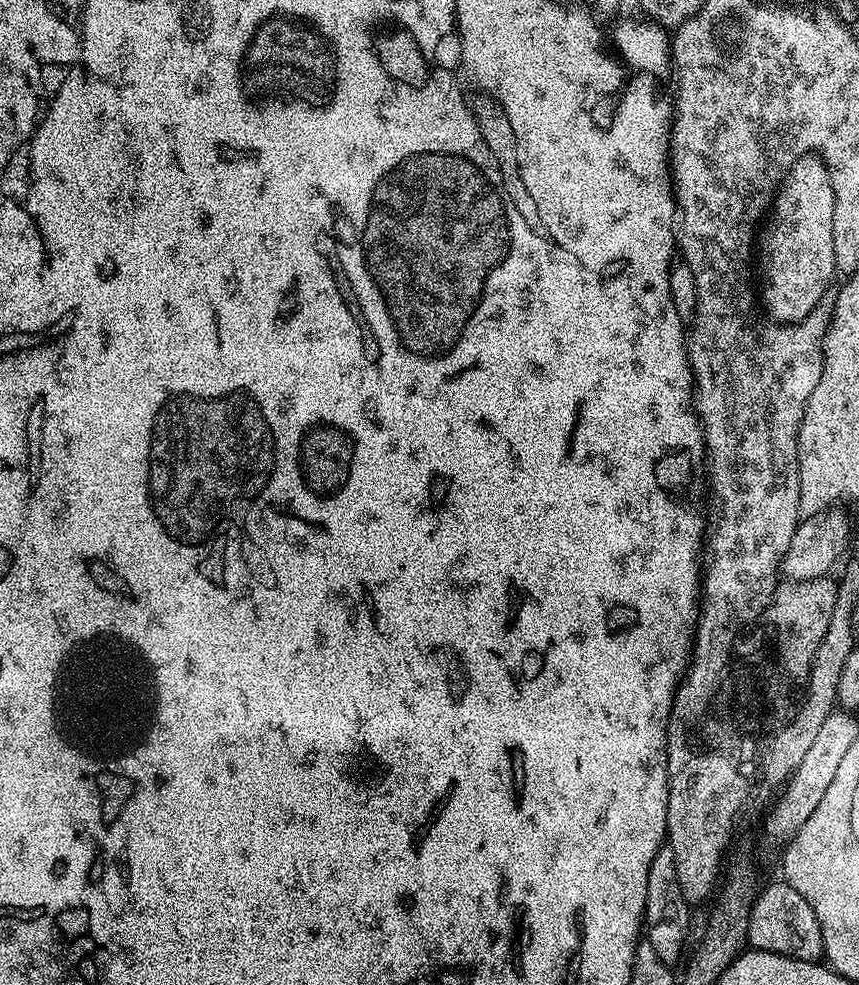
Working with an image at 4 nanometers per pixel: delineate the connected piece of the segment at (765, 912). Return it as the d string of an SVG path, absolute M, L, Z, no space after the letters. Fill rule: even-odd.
M787 882L767 884L761 887L754 906L750 910L748 923L748 943L757 952L773 952L795 960L819 961L824 955L822 930L814 910L806 898Z

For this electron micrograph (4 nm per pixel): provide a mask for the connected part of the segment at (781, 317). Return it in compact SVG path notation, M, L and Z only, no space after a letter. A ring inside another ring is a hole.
M807 152L805 156L798 158L798 162L794 162L794 166L790 166L790 170L780 181L770 205L770 215L758 236L758 268L760 264L760 276L764 279L762 308L771 319L782 324L797 324L827 297L824 295L827 294L832 279L837 279L838 276L834 258L833 222L834 186L830 182L828 167L821 156L817 156L815 152Z

